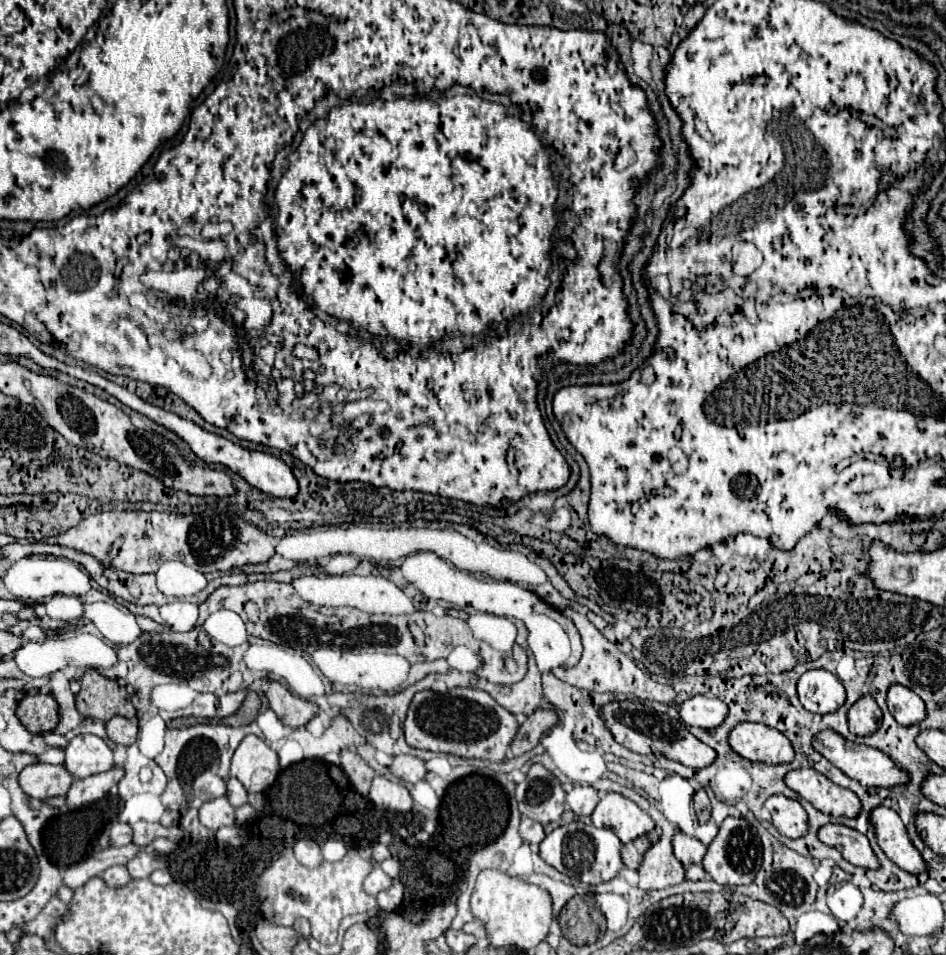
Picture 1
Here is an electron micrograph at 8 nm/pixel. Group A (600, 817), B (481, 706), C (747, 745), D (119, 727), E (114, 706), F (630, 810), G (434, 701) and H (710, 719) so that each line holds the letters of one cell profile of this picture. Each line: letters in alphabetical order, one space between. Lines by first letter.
A F
B G
C
D
E
H

